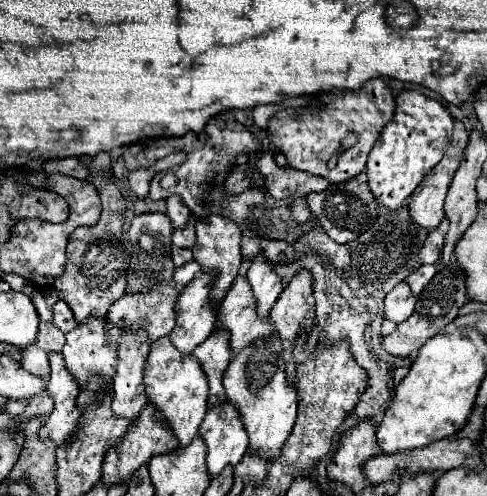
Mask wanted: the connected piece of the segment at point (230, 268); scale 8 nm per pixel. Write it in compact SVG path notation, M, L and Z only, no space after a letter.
M210 215L208 219L202 219L196 223L196 245L194 245L194 261L202 267L204 273L216 273L212 291L210 291L210 301L214 305L218 305L222 301L222 297L226 295L226 291L230 289L232 281L238 277L238 269L242 263L242 255L240 255L240 239L242 239L242 231L234 221L228 221L226 217L220 215Z

